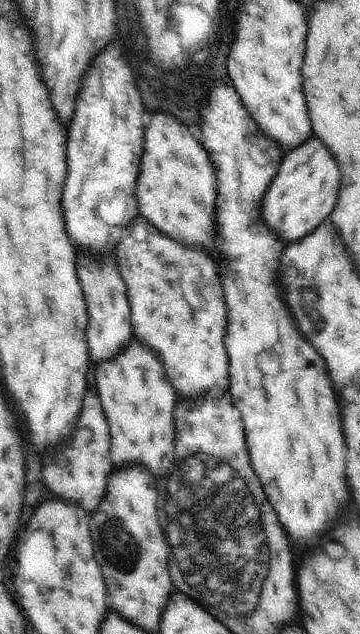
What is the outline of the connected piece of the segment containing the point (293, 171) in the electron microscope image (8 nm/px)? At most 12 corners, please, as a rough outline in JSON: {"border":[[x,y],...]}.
{"border":[[317,138],[285,154],[263,200],[283,240],[335,208],[341,172]]}

